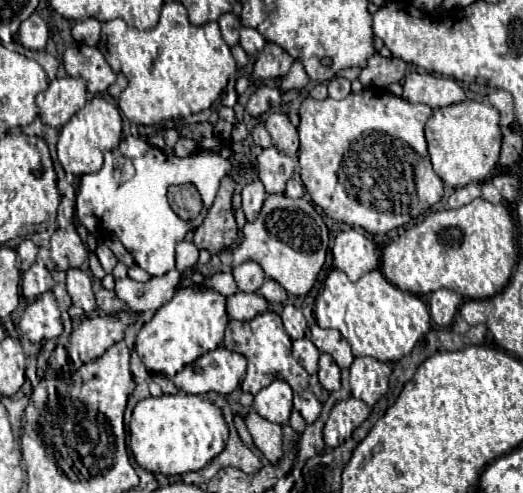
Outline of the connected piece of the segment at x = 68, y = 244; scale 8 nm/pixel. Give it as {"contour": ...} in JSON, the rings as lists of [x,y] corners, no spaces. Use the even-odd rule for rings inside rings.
{"contour":[[[71,228],[71,230],[57,230],[51,236],[51,260],[55,270],[67,272],[69,268],[81,268],[81,264],[87,260],[83,242],[79,238],[79,234]]]}

